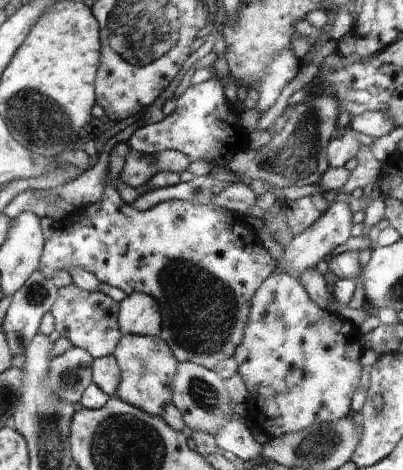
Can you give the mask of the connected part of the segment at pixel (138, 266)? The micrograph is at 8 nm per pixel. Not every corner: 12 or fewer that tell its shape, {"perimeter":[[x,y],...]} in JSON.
{"perimeter":[[105,185],[41,265],[161,306],[179,362],[241,345],[278,262],[236,213]]}

